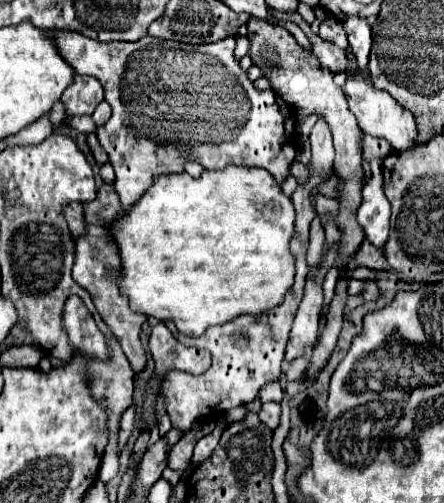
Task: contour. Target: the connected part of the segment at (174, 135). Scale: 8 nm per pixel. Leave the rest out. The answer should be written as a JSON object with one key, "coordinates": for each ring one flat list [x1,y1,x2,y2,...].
{"coordinates":[[56,30,54,34,54,42,60,50,60,54,66,58,66,62,76,70,76,74,84,74,84,76,94,76,102,82,104,94,106,94,106,102,112,106,112,118,100,126,96,130,98,142,102,144,102,148,108,152,110,164,116,172,116,182,114,188,118,192,122,210,126,214,126,210,130,210,130,206,134,202,138,202,138,198,146,192,146,188,152,186,154,178,158,174,174,174,174,172,182,172,184,162,190,160,190,154,194,154,194,160,200,162,204,168,208,170,222,170,228,164,242,164,242,166,258,166,258,168,266,168,278,182,282,182,288,174,290,174,290,166,296,158,298,152,298,136,294,130,294,116,292,110,286,106,286,102,282,98,278,98,278,94,274,94,272,90,256,90,254,84,248,80,246,72,240,68,240,62,234,56,234,46,236,40,234,38,224,38,222,42,214,42,214,44,202,44,202,46,192,46,192,44,180,44,176,40,160,40,160,38,152,38,152,36,144,36,138,42,98,42,92,40,88,36,76,34,76,32,68,32,68,30]]}

